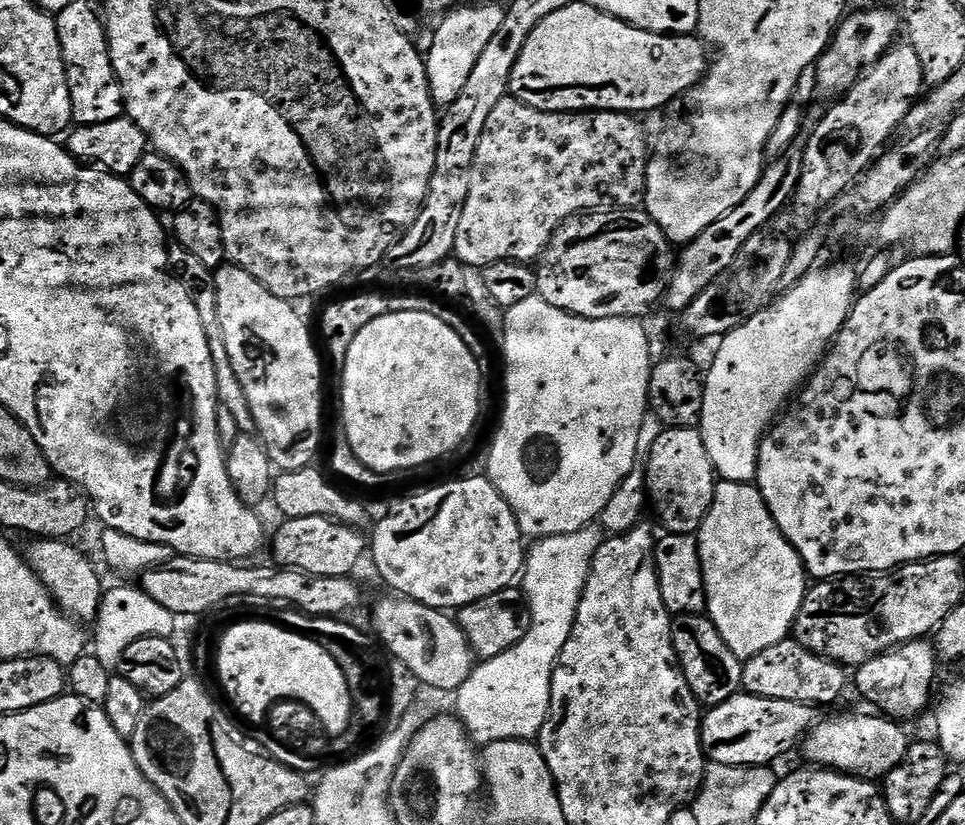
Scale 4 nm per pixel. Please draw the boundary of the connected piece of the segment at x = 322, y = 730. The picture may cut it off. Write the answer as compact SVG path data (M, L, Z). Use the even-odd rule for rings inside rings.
M276 696L276 700L272 700L268 707L266 723L268 755L282 762L287 768L305 774L311 774L315 768L323 769L324 759L331 754L332 748L336 752L342 751L344 743L350 738L350 728L340 728L340 732L332 732L332 728L324 724L324 716L320 716L320 712L316 712L316 708L312 708L312 704L304 700L304 696Z

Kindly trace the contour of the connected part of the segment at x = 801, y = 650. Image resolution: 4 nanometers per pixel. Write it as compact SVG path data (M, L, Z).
M794 638L778 642L778 646L769 646L762 650L762 654L754 654L754 658L743 661L744 687L743 691L749 692L751 696L758 698L774 698L782 702L798 702L799 704L832 704L844 692L844 687L849 687L850 676L846 673L845 665L837 664L834 660L828 660L810 651L806 646L799 644Z

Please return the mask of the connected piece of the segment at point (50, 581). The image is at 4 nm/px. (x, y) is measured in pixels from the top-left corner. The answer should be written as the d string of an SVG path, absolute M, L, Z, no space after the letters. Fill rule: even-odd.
M37 539L33 544L26 552L28 565L52 595L56 607L77 622L95 621L102 595L97 565L64 540Z

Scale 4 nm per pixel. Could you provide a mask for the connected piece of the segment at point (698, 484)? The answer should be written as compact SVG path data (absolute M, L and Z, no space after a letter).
M665 427L650 453L647 467L647 503L656 511L663 531L687 536L700 531L700 523L714 502L718 483L716 468L706 454L699 428Z

